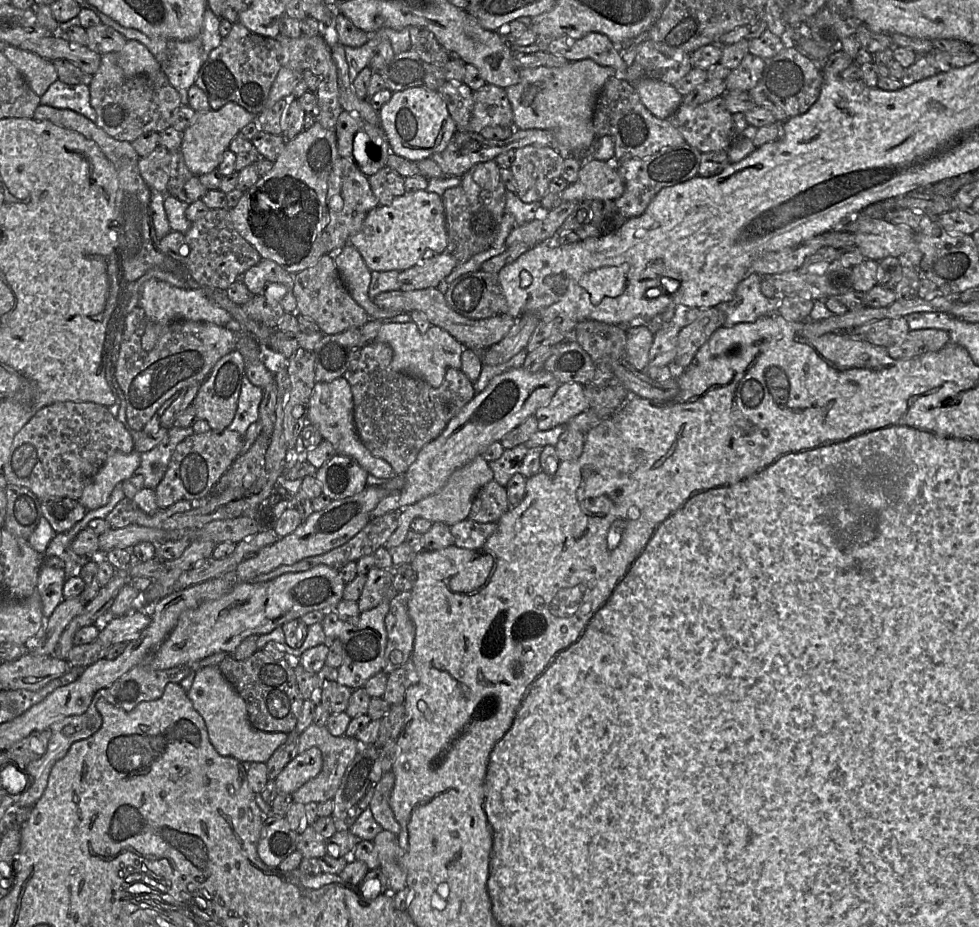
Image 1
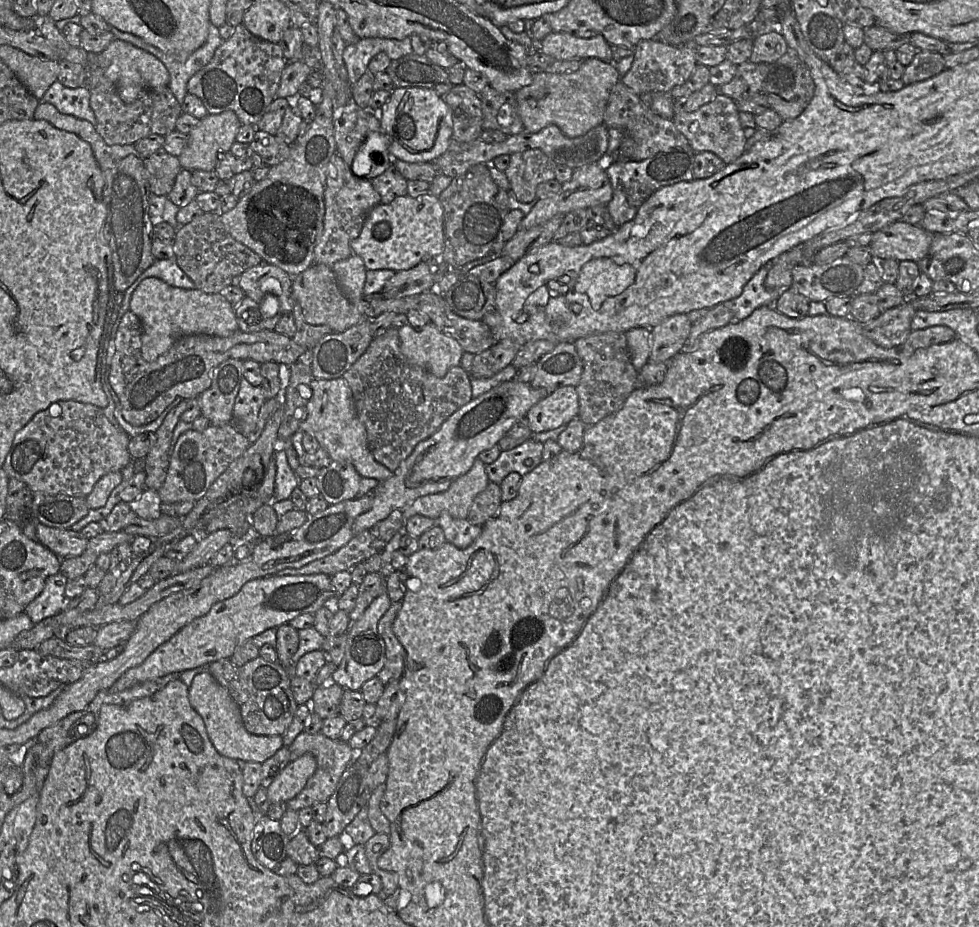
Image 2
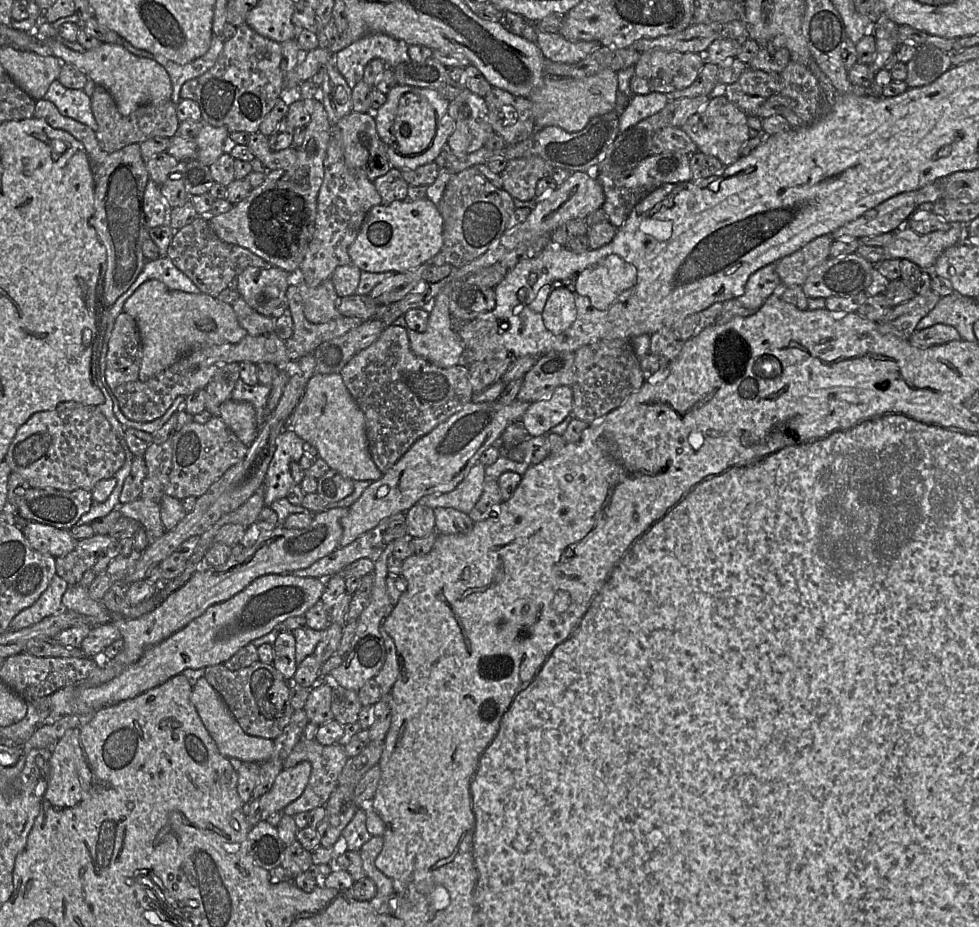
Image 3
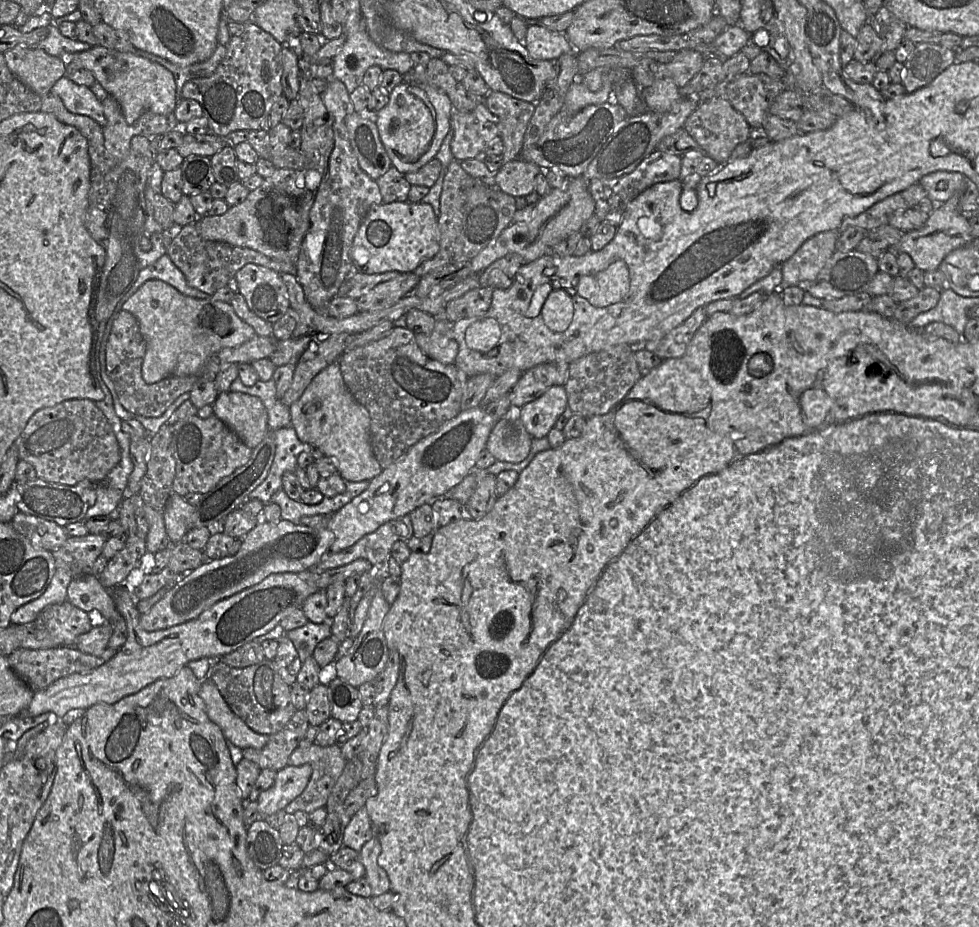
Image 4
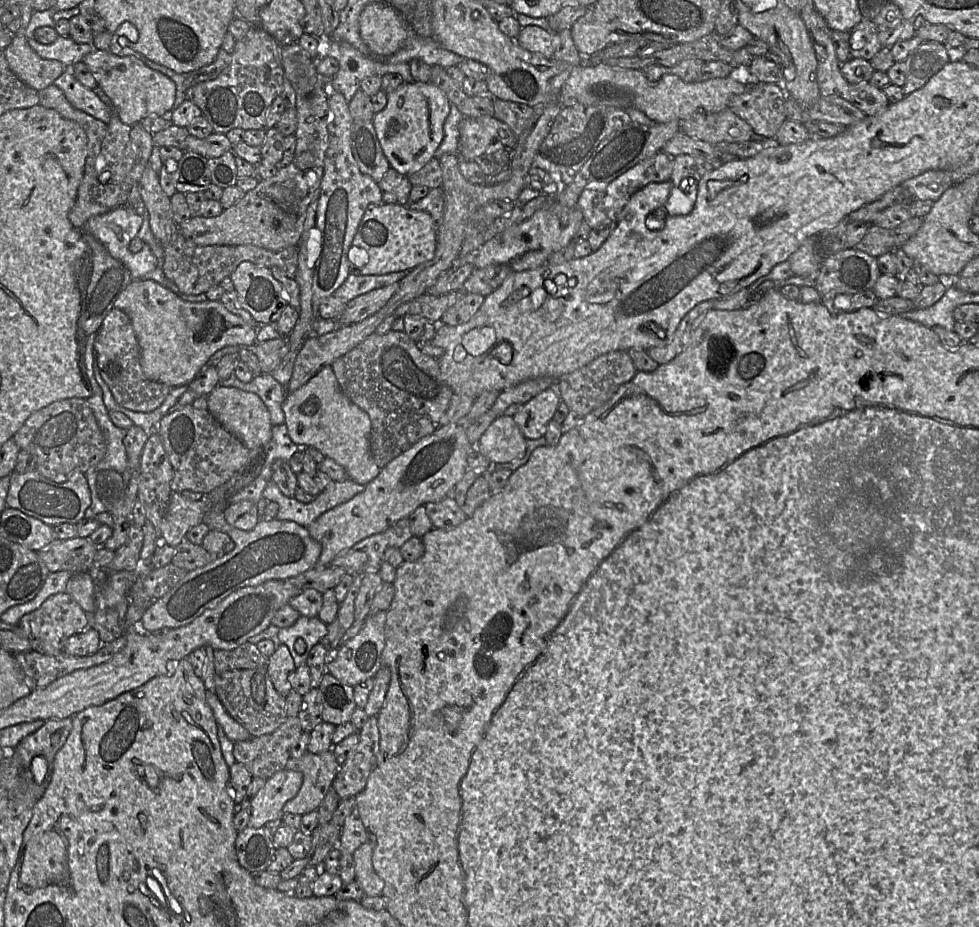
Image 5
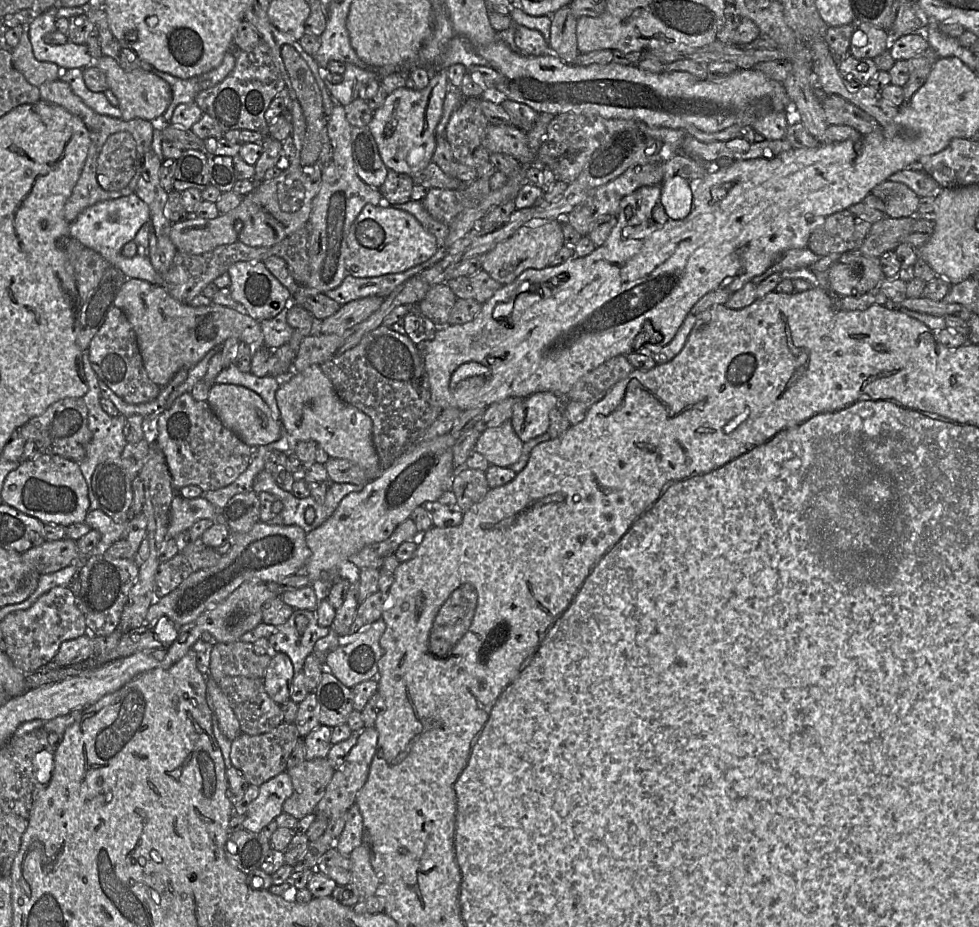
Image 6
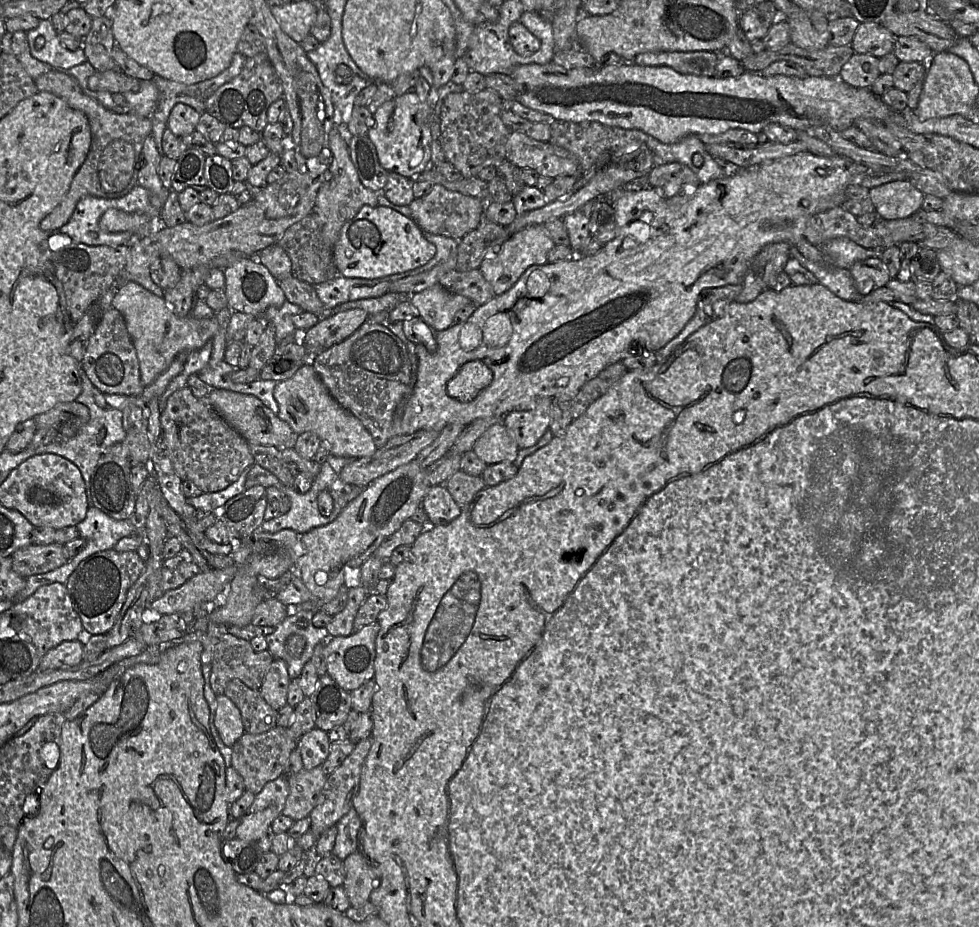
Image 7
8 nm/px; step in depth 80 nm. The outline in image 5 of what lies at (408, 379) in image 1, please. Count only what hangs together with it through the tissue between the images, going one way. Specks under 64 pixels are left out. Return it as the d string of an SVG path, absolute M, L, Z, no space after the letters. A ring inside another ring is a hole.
M390 330L385 334L373 333L336 359L331 367L342 392L371 419L370 450L381 469L441 426L441 418L449 408L454 395L453 390L441 375L438 359L423 353L420 345L414 342L405 331Z

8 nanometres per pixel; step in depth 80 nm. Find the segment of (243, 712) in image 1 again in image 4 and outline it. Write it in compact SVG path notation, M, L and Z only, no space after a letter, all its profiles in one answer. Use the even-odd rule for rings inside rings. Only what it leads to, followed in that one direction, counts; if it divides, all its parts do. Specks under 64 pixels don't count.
M210 679L202 681L199 695L205 703L209 719L218 725L227 742L241 749L260 749L268 742L269 735L254 732L233 713Z

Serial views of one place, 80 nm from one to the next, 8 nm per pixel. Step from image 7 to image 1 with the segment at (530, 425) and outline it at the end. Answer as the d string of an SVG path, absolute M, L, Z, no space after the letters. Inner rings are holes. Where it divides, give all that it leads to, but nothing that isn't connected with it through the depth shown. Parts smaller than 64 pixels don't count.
M561 384L551 401L535 412L538 430L547 431L558 425L567 425L572 418L588 408L589 403L582 384Z

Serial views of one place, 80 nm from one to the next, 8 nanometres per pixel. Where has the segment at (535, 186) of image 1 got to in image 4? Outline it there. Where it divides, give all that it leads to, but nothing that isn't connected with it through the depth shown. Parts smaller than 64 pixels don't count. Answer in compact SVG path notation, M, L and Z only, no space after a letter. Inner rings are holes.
M514 159L495 174L495 185L513 197L525 197L535 191L535 178L543 170L536 164Z

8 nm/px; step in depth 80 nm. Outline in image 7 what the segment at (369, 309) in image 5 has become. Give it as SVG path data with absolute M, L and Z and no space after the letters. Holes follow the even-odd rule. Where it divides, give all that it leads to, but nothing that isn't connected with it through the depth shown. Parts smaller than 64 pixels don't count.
M359 308L332 313L306 332L303 345L308 355L316 356L349 337L368 319L368 313Z

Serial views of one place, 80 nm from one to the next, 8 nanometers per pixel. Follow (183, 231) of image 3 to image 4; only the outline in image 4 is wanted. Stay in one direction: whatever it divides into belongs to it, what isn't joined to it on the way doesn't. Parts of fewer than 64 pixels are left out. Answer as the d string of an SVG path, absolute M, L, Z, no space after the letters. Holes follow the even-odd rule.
M196 222L183 226L172 240L166 253L173 264L184 274L187 283L208 295L213 295L219 289L226 287L229 280L246 264L256 264L272 269L279 274L297 276L296 264L274 260L258 251L247 247L232 246L223 242L204 239L196 227Z

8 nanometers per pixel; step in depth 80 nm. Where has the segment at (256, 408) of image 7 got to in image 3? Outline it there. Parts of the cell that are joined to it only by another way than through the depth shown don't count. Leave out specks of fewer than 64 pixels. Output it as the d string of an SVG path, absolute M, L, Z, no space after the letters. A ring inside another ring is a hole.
M232 398L222 403L218 416L247 447L256 439L259 429L252 404Z

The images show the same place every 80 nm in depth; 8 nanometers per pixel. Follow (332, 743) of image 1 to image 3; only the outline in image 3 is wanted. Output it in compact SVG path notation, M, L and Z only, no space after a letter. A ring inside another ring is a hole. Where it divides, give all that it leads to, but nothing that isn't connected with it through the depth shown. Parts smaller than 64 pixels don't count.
M316 739L311 741L300 740L284 760L283 769L292 768L302 761L308 761L312 766L311 775L302 795L287 805L283 809L284 813L288 816L294 816L301 812L325 806L331 794L338 786L339 776L348 758L344 746L339 743L322 745Z

